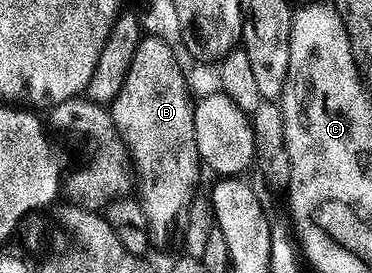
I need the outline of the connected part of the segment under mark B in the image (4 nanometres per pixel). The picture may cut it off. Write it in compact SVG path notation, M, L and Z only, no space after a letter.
M150 36L140 37L137 52L133 52L133 64L129 64L129 76L125 76L125 84L121 84L121 92L117 92L117 96L109 104L115 131L127 148L129 166L133 171L137 190L139 186L137 200L145 212L151 245L159 252L165 251L163 249L170 244L174 234L176 237L177 227L186 215L191 199L197 193L195 185L199 182L199 170L201 171L195 134L193 98L187 91L181 71L173 60L173 54L172 48L165 44L164 40Z

